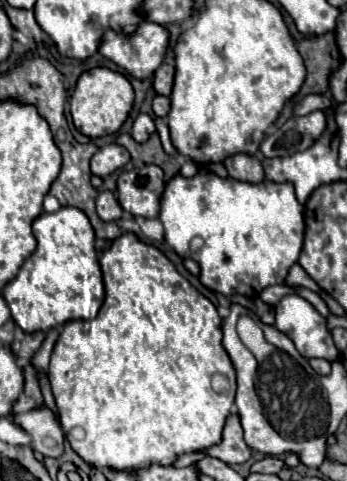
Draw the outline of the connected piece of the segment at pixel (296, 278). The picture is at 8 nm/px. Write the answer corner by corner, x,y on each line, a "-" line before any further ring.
294,264
294,266
290,268
284,284
286,284
286,286
292,286
292,288
298,288
298,286
300,286
300,288
308,288
308,290
312,290
312,292
320,292
318,284
316,284
298,264

